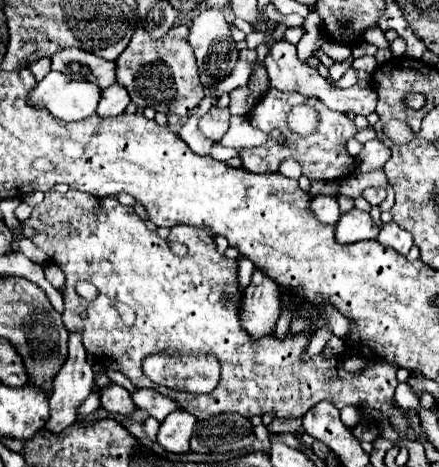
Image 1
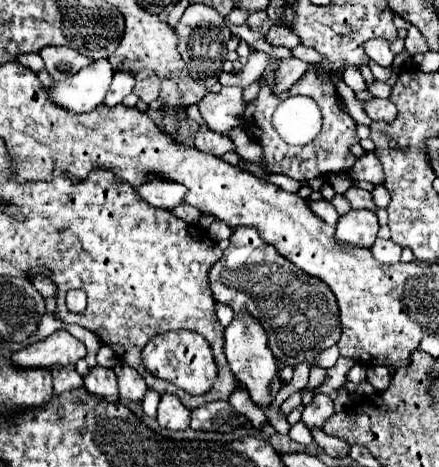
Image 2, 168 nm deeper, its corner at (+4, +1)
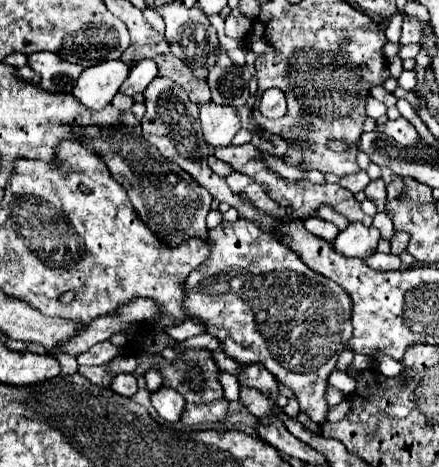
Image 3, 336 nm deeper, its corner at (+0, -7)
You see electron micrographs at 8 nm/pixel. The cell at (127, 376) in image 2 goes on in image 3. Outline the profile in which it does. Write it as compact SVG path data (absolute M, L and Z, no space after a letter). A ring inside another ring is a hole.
M117 374L111 380L111 390L123 396L133 396L137 392L137 380L133 374Z

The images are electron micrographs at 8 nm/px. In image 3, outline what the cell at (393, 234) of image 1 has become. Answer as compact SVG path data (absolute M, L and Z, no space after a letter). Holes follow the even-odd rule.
M379 252L369 256L369 260L365 260L365 264L369 268L381 270L381 272L389 272L389 270L399 270L401 268L399 256L395 256L395 254L379 254Z

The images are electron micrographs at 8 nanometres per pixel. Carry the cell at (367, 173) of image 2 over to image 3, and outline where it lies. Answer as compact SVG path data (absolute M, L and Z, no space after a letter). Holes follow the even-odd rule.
M379 178L379 180L373 180L367 188L365 188L365 194L371 202L375 202L377 206L377 212L383 212L385 210L385 200L387 200L387 192L385 192L385 182Z

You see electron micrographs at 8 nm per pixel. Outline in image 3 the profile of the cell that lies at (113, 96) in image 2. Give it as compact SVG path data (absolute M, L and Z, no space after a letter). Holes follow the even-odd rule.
M141 60L131 68L129 78L123 82L121 92L127 96L143 92L157 78L157 64L153 60Z

